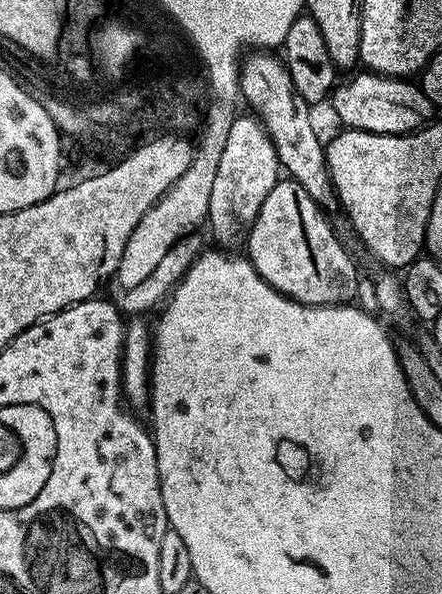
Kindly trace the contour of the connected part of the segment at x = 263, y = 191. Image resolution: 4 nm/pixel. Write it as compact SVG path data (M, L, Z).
M250 114L248 116L237 115L231 131L228 132L227 143L224 144L209 204L207 223L212 228L217 245L224 248L238 248L245 243L249 235L249 227L259 215L264 200L267 199L268 193L275 187L275 184L280 181L281 170L275 145L261 120Z

